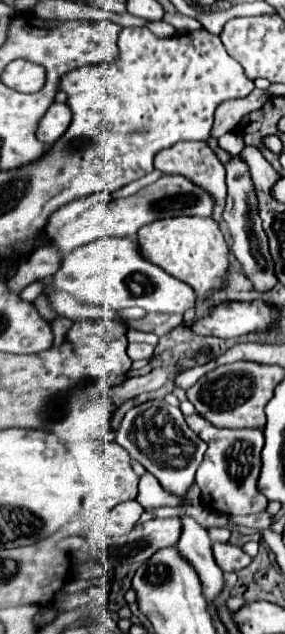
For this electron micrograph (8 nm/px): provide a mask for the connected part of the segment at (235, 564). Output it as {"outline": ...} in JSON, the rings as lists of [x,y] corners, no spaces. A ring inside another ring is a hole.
{"outline":[[[229,542],[213,544],[213,556],[223,572],[239,572],[245,566],[249,566],[249,562],[251,562],[251,558],[239,546],[233,546]]]}

